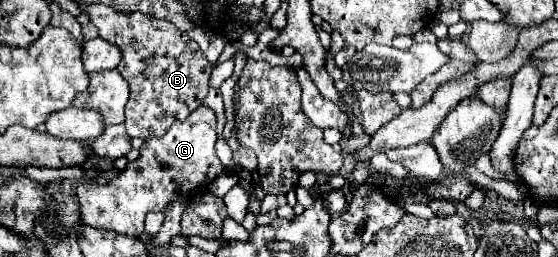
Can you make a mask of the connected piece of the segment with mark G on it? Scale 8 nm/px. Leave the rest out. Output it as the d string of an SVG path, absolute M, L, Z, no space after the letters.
M199 106L183 122L171 124L161 138L147 138L139 150L139 158L129 162L109 184L99 184L97 180L81 182L75 188L81 204L81 222L99 230L141 236L147 212L161 212L179 194L191 196L197 188L205 188L213 178L223 174L223 166L215 156L215 128L215 112L207 106Z

